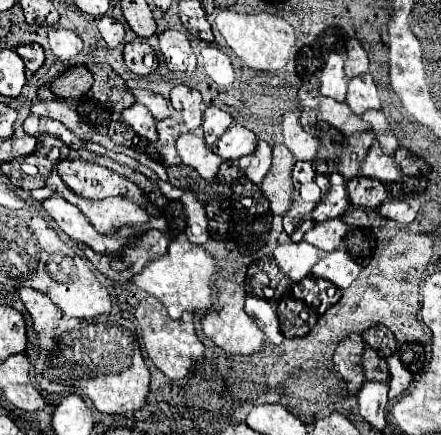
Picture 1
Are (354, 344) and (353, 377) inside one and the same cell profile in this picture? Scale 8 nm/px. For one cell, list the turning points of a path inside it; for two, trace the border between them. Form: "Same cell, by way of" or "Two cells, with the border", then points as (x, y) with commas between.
Same cell, by way of (344, 354)

